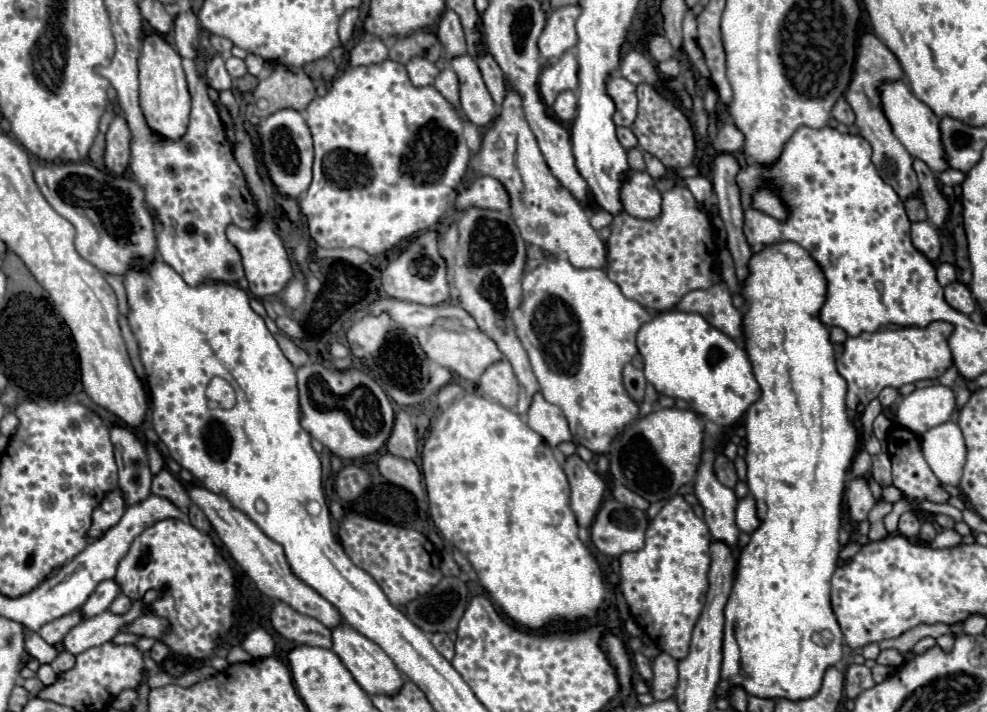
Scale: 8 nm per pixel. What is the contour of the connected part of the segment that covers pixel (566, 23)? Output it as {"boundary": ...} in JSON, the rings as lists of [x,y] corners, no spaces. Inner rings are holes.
{"boundary":[[[578,5],[560,7],[550,13],[544,33],[540,35],[538,49],[546,61],[552,61],[576,45],[576,19],[580,15]]]}

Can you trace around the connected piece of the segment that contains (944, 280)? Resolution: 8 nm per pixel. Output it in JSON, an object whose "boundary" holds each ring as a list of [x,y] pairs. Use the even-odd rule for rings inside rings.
{"boundary":[[[950,263],[938,265],[936,273],[938,273],[938,283],[940,283],[942,287],[946,287],[946,285],[948,285],[948,283],[952,283],[952,281],[956,281],[956,277],[958,277],[958,273],[956,273],[954,265],[950,265]]]}

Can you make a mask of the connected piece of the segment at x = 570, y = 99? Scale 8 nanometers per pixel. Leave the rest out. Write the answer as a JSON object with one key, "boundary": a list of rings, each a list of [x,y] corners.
{"boundary":[[[562,91],[556,97],[556,103],[552,105],[552,111],[560,121],[564,121],[564,123],[572,121],[574,115],[576,115],[576,95],[572,91]]]}

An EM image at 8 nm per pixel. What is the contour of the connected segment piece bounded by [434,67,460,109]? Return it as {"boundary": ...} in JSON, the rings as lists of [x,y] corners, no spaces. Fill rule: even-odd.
{"boundary":[[[450,67],[444,69],[444,71],[436,77],[434,87],[436,87],[456,109],[460,109],[460,99],[458,99],[458,77],[456,77],[456,73],[454,73]]]}

